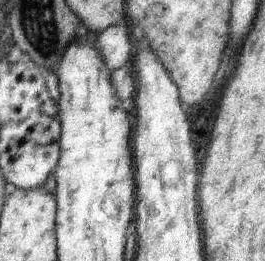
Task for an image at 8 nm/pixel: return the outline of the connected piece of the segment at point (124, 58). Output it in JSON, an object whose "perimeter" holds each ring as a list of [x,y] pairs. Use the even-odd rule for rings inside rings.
{"perimeter":[[[122,20],[119,24],[109,26],[109,28],[96,35],[95,48],[97,48],[99,56],[103,58],[105,66],[111,70],[111,73],[130,63],[130,33],[129,25],[125,20]]]}

